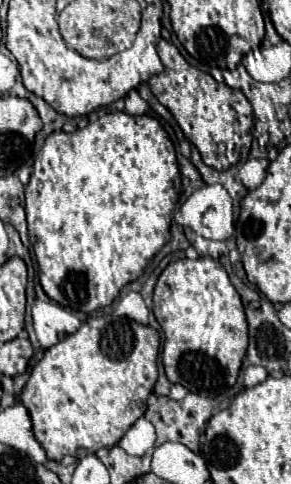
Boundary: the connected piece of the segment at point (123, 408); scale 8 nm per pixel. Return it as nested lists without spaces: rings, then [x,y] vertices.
[[[111,314],[87,318],[77,332],[47,348],[21,390],[21,404],[31,416],[33,434],[47,452],[47,458],[59,462],[65,454],[77,456],[79,452],[95,452],[101,446],[115,446],[127,428],[145,414],[145,400],[157,382],[157,354],[157,330]]]

